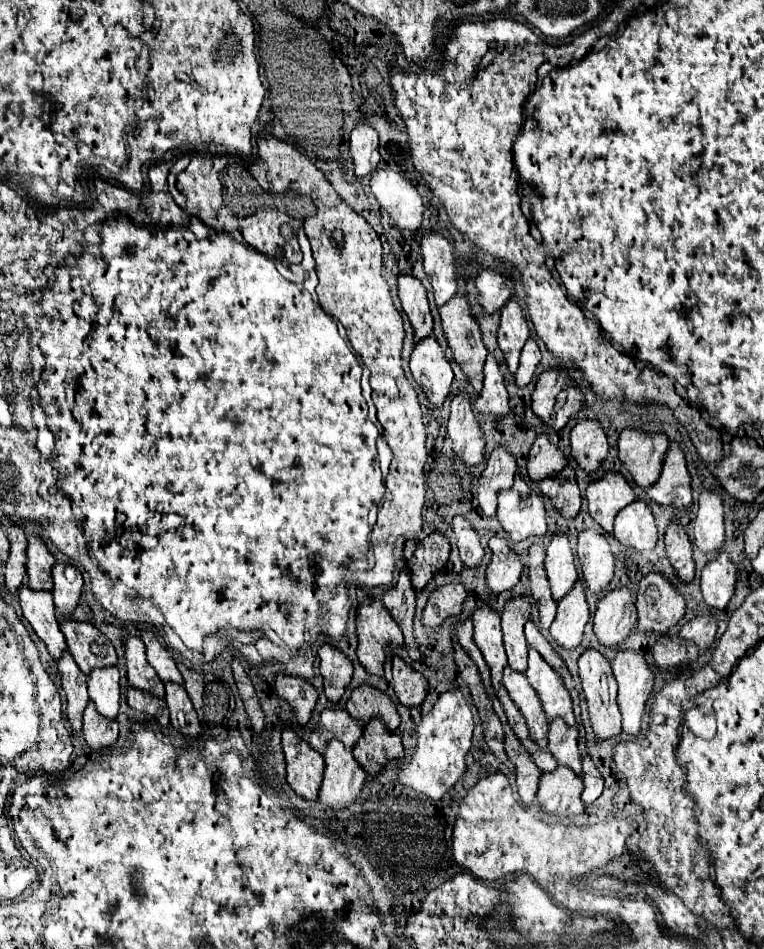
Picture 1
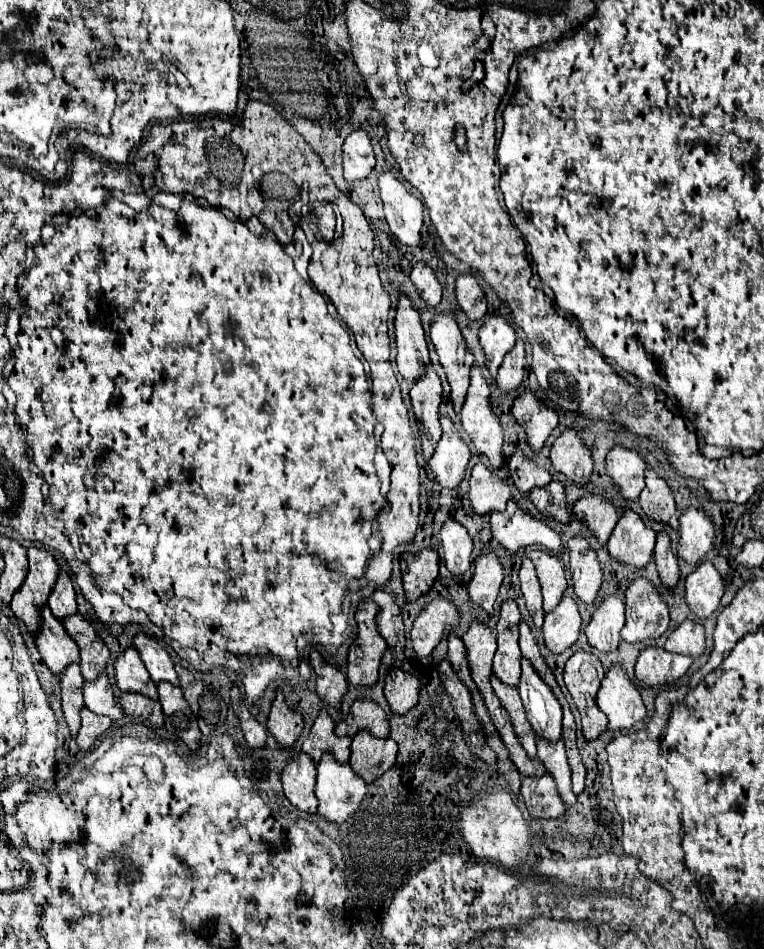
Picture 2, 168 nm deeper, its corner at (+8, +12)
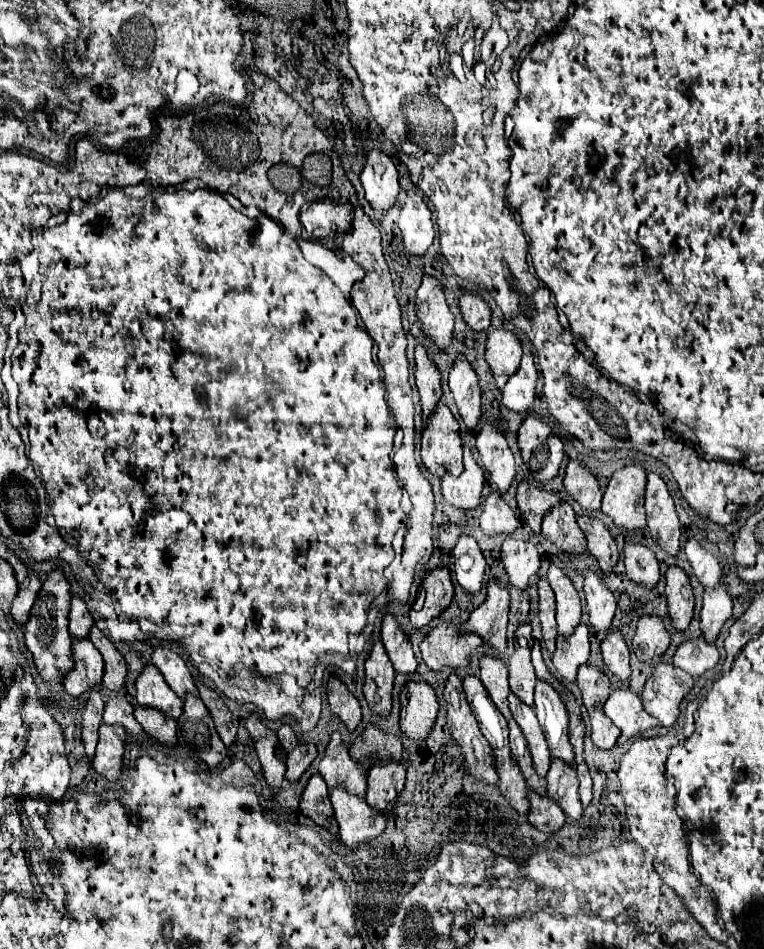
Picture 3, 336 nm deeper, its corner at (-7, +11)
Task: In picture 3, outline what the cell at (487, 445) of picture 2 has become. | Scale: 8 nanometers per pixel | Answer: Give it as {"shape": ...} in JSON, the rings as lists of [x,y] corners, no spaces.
{"shape":[[[485,424],[485,428],[477,434],[477,450],[491,482],[501,494],[505,494],[515,478],[513,452],[509,450],[505,436],[501,432],[493,432],[491,424]]]}

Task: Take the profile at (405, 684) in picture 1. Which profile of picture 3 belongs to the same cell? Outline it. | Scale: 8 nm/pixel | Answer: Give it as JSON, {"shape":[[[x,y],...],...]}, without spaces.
{"shape":[[[409,682],[401,694],[401,730],[407,738],[425,740],[435,724],[439,704],[427,682]]]}

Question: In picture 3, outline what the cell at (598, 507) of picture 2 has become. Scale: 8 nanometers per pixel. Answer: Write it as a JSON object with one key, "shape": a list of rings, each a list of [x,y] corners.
{"shape":[[[579,516],[577,524],[579,524],[581,532],[585,534],[587,550],[591,554],[591,558],[597,562],[601,572],[611,572],[617,564],[617,544],[615,544],[609,528],[603,522],[593,520],[589,516]]]}

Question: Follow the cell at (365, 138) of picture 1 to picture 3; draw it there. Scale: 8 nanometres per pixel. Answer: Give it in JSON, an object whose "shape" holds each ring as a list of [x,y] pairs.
{"shape":[[[381,150],[367,152],[367,164],[361,172],[361,184],[365,188],[367,202],[379,210],[387,212],[399,196],[399,176],[397,168],[389,156]]]}

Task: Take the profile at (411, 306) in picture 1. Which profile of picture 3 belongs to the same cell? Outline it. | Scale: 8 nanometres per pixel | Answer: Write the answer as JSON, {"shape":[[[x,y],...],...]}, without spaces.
{"shape":[[[421,344],[415,348],[415,384],[419,388],[421,408],[423,408],[423,426],[427,426],[429,416],[435,412],[435,406],[441,398],[441,374],[437,366],[427,358],[427,352]]]}

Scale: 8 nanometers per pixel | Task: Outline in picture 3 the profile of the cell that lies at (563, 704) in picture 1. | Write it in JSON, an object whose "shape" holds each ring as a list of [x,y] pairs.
{"shape":[[[537,682],[535,686],[535,706],[533,706],[539,724],[545,732],[545,740],[553,758],[563,760],[565,764],[573,764],[573,748],[567,736],[567,710],[559,694],[547,684]]]}

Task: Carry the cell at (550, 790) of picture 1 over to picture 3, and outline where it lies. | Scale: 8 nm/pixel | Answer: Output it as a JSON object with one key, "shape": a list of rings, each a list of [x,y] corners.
{"shape":[[[529,792],[527,800],[529,800],[527,822],[531,826],[535,826],[537,830],[551,834],[551,832],[557,832],[565,824],[563,810],[557,804],[551,804],[551,800],[539,798],[539,796],[535,796],[535,792]]]}

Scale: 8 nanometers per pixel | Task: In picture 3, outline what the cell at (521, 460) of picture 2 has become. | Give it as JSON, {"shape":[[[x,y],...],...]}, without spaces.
{"shape":[[[519,484],[517,486],[517,508],[521,512],[521,518],[529,524],[529,528],[539,534],[543,516],[551,512],[551,508],[559,506],[559,498],[547,490],[541,490],[533,484]]]}

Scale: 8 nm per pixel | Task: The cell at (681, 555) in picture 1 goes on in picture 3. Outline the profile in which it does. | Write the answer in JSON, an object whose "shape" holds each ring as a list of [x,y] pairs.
{"shape":[[[669,568],[667,570],[667,610],[669,610],[669,620],[675,630],[683,632],[689,628],[689,622],[693,618],[693,590],[689,584],[689,576],[681,568]]]}

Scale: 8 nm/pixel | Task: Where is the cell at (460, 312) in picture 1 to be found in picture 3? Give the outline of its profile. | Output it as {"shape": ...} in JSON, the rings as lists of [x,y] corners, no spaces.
{"shape":[[[455,360],[455,366],[449,372],[449,390],[467,430],[475,430],[481,416],[481,390],[477,374],[467,360]]]}

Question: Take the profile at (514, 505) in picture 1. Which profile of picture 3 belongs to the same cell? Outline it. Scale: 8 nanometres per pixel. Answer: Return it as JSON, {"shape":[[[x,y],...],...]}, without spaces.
{"shape":[[[507,536],[503,540],[501,562],[509,578],[509,584],[517,590],[527,590],[541,566],[541,558],[537,554],[535,544],[529,544],[527,540],[515,536]]]}

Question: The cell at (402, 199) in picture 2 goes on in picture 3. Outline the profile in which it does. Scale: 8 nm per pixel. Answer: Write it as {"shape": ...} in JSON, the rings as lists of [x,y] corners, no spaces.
{"shape":[[[407,192],[407,200],[401,208],[397,224],[403,232],[405,250],[413,256],[425,254],[435,238],[435,230],[431,210],[417,192]]]}

